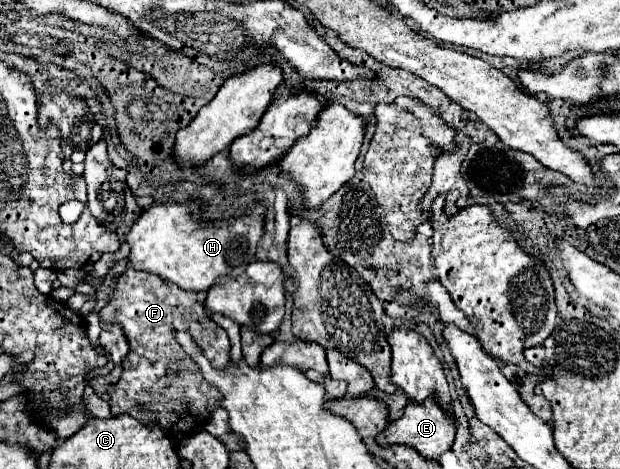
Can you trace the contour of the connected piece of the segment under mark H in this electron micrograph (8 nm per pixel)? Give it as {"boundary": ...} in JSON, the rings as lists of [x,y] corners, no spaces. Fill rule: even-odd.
{"boundary":[[[154,203],[126,235],[126,243],[130,245],[126,265],[156,273],[165,281],[192,293],[208,291],[220,277],[240,277],[248,263],[254,261],[256,245],[262,237],[262,219],[264,207],[256,205],[236,221],[204,225],[200,219],[190,217],[186,205]]]}

